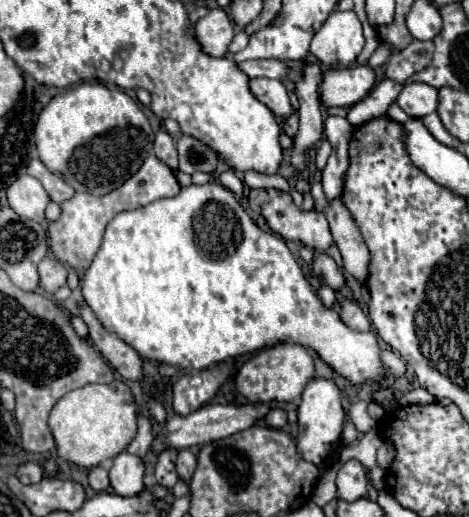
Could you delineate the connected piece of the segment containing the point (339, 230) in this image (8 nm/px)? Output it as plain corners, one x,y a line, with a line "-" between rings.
336,196
330,202
326,210
326,218
330,222
334,244
342,254
344,270
362,282
362,298
364,302
370,302
370,294
366,286
370,252
364,244
364,238
360,236
360,230
356,228
356,222
352,220
352,214
348,212
348,208
344,208
344,202
340,200
340,196

